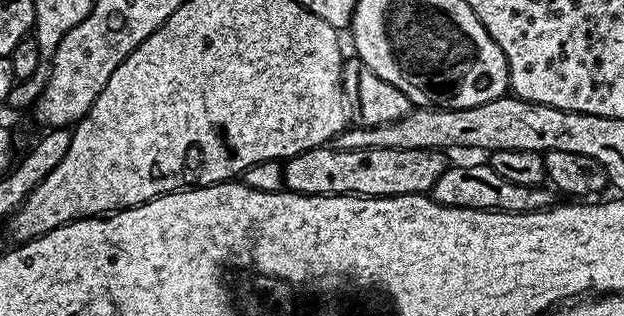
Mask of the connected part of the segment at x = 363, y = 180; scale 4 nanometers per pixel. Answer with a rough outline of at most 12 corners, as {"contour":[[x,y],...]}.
{"contour":[[310,148],[282,161],[302,196],[418,196],[433,148]]}

